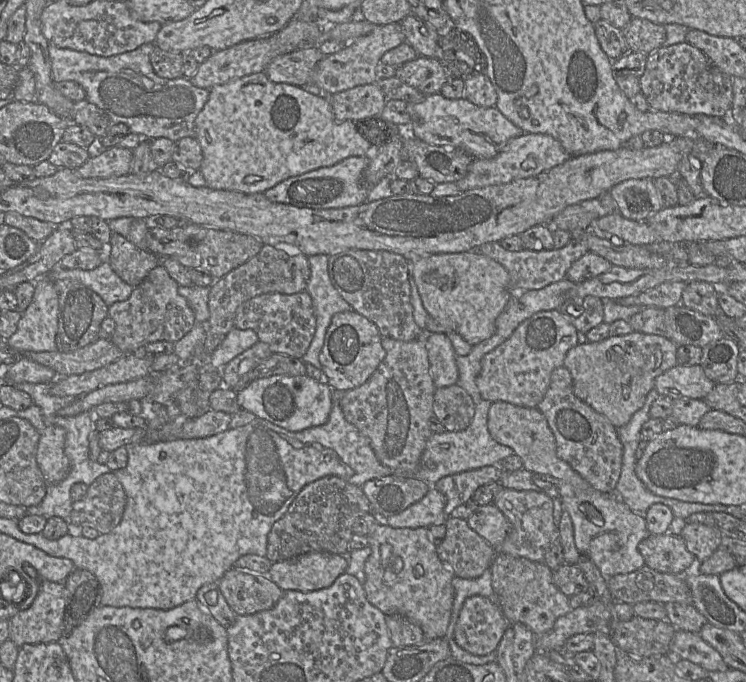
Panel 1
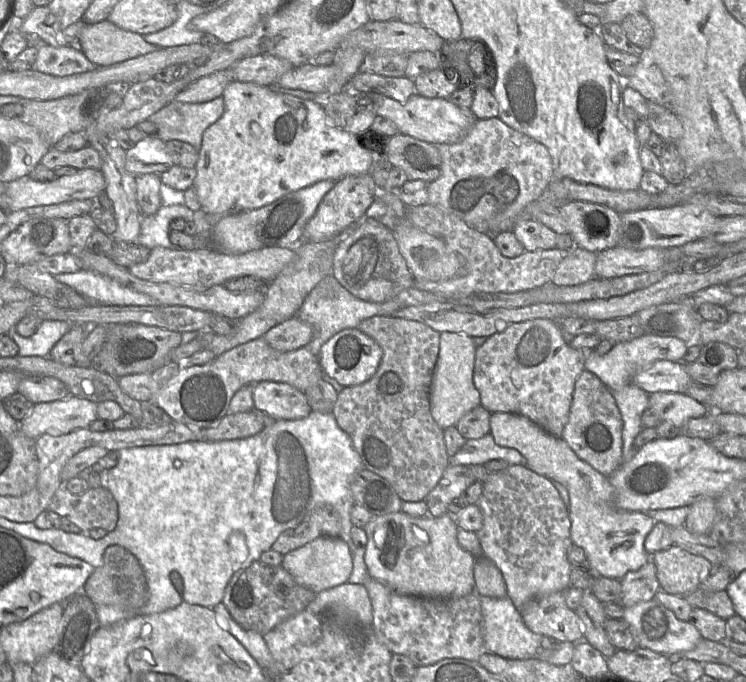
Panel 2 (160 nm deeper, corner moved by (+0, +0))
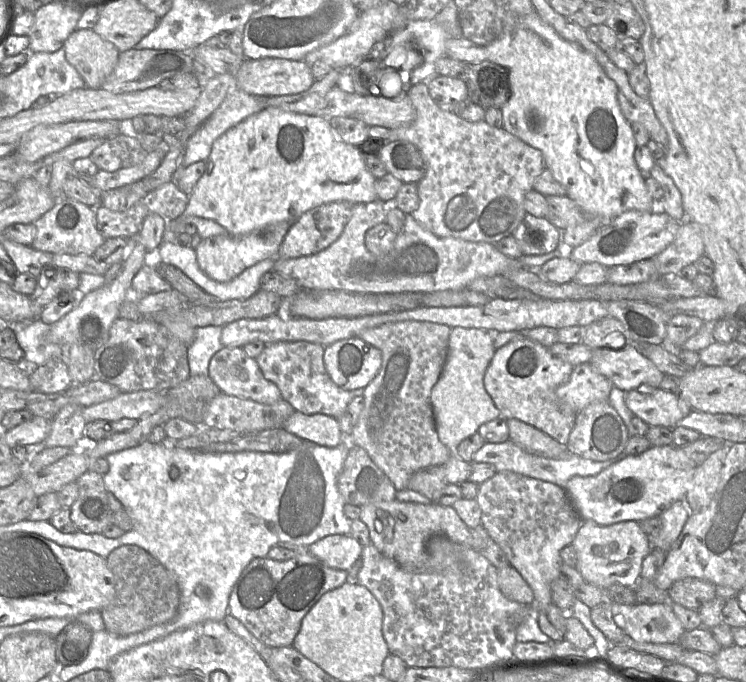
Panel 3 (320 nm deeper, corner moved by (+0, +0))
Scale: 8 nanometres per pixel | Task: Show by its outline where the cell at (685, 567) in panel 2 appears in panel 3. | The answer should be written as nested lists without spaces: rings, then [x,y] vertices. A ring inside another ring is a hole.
[[[687,577],[672,584],[668,589],[670,603],[676,603],[685,608],[698,611],[716,595],[716,585],[709,581]]]

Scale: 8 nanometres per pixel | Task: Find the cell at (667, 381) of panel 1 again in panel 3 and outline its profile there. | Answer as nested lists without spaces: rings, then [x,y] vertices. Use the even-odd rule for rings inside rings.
[[[631,344],[620,350],[593,349],[589,363],[597,373],[625,393],[637,389],[656,389],[664,374],[642,354],[640,347]]]

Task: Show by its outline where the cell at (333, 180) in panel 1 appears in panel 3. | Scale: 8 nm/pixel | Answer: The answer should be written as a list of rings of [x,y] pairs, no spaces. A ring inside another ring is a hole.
[[[294,221],[270,224],[244,236],[227,234],[202,239],[195,249],[198,265],[209,278],[221,283],[228,282],[254,264],[266,258],[276,258],[282,241]]]

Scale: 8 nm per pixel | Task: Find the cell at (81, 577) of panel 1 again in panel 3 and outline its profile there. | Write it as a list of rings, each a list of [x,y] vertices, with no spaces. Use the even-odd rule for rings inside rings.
[[[74,619],[56,636],[55,655],[58,666],[81,663],[88,655],[93,632]]]

